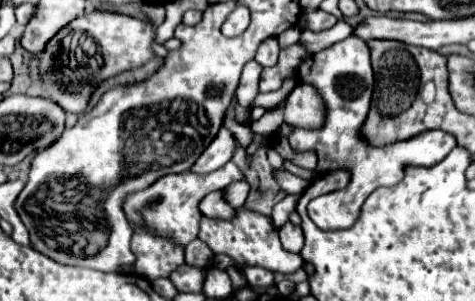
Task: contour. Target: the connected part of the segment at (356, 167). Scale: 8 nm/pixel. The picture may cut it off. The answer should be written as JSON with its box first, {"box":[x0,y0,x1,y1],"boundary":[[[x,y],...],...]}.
{"box":[288,35,456,229],"boundary":[[[354,35],[302,61],[296,79],[298,83],[316,87],[316,91],[324,101],[326,117],[320,129],[294,127],[292,133],[288,135],[290,147],[294,151],[316,151],[318,173],[328,173],[338,169],[350,171],[350,183],[346,189],[342,189],[340,193],[319,196],[308,204],[309,217],[320,229],[352,227],[358,219],[362,203],[374,189],[392,187],[398,181],[402,181],[406,167],[432,167],[440,163],[456,147],[454,137],[444,131],[426,131],[404,143],[388,145],[382,149],[366,145],[366,141],[360,135],[360,129],[370,109],[374,73],[370,67],[368,45]]]}

